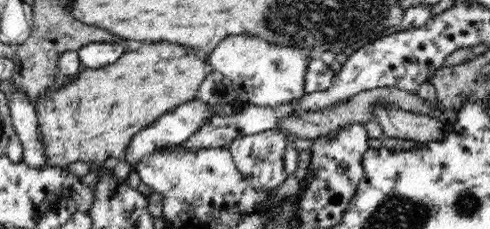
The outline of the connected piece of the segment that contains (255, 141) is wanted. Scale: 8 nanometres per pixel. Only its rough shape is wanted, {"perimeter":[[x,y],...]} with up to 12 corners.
{"perimeter":[[284,128],[233,138],[231,154],[251,187],[271,191],[289,175]]}

